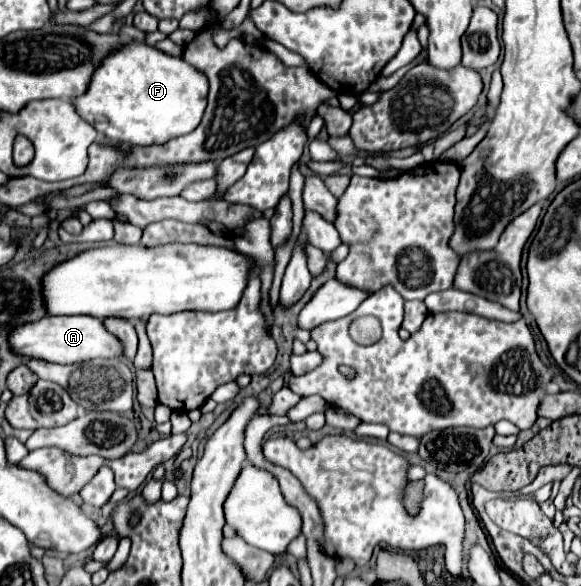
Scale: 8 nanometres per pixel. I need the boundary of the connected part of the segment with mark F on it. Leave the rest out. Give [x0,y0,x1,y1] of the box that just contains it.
[75,42,209,146]

